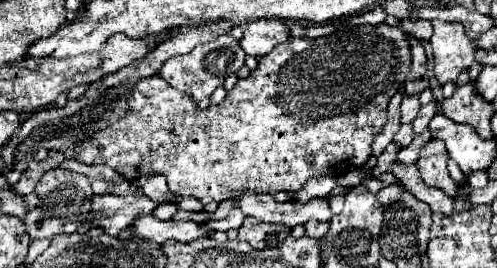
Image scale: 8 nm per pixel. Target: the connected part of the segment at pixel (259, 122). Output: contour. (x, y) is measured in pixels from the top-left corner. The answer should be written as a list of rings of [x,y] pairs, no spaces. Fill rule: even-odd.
[[[359,24],[325,38],[291,38],[289,44],[279,44],[273,52],[259,58],[249,78],[237,80],[221,104],[211,104],[203,110],[189,94],[181,94],[155,74],[129,92],[125,118],[77,142],[73,160],[89,166],[111,166],[125,180],[163,174],[175,194],[195,196],[201,204],[231,200],[245,190],[271,196],[277,192],[297,192],[309,178],[339,176],[349,166],[367,164],[373,138],[387,122],[387,104],[403,88],[409,68],[409,42],[399,26]],[[307,154],[313,154],[311,164],[305,160]]]

